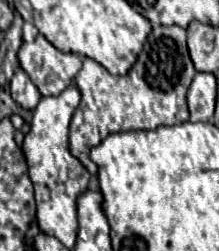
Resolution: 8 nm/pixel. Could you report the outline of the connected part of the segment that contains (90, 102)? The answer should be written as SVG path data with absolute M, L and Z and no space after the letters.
M156 25L144 43L144 51L140 53L136 65L124 75L124 77L114 77L110 75L102 65L98 65L92 59L84 59L84 67L80 69L76 83L78 89L82 91L82 101L72 117L70 123L70 153L80 159L80 163L92 173L98 173L98 165L92 163L90 159L90 149L98 145L104 137L110 133L122 133L122 131L152 131L158 129L160 125L180 125L188 121L188 107L186 107L186 91L196 75L196 69L190 61L188 47L186 47L186 29L182 27L162 27Z

